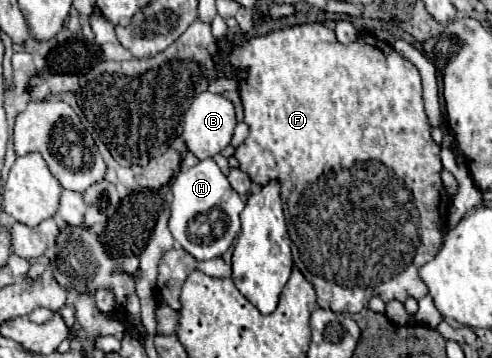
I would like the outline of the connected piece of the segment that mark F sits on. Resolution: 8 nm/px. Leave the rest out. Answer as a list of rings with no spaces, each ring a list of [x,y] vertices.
[[[304,23],[304,25],[292,25],[278,31],[272,31],[268,35],[262,35],[258,39],[244,41],[236,45],[228,53],[228,61],[240,71],[234,75],[240,85],[240,99],[244,105],[244,123],[250,127],[250,135],[246,141],[236,149],[234,157],[240,163],[240,169],[250,175],[250,179],[258,185],[266,185],[266,181],[278,179],[282,185],[282,201],[288,205],[288,235],[296,247],[292,251],[294,265],[302,271],[302,275],[312,283],[318,295],[318,305],[322,309],[332,309],[334,313],[360,313],[364,307],[368,307],[368,301],[378,295],[384,303],[396,299],[406,301],[408,297],[420,299],[428,293],[426,283],[420,279],[418,271],[424,263],[432,261],[442,245],[442,227],[446,224],[449,195],[442,185],[440,171],[440,147],[434,143],[430,135],[428,117],[424,113],[424,101],[422,101],[422,85],[420,85],[420,73],[418,69],[406,61],[404,57],[396,53],[392,47],[382,51],[380,39],[370,35],[370,39],[356,39],[350,45],[342,45],[336,41],[334,31],[326,29],[322,23]]]

